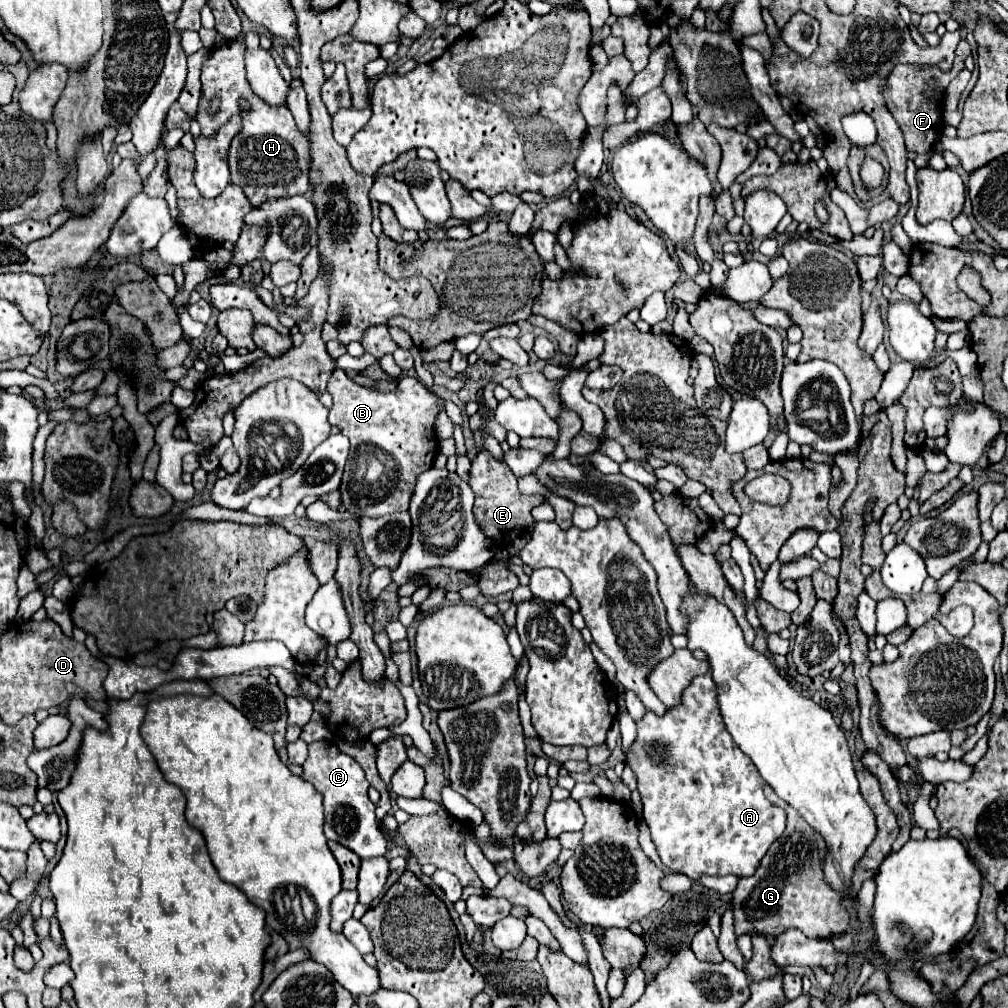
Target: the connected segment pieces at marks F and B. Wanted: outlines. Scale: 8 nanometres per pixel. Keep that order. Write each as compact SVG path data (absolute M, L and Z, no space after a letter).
M961 40L959 46L957 46L957 50L955 50L953 68L949 72L941 72L937 68L915 68L911 64L899 64L899 66L895 66L891 70L883 94L885 94L885 102L887 102L889 112L893 114L893 118L897 120L897 124L899 124L903 136L905 136L907 150L917 152L917 154L931 152L935 148L937 140L943 134L943 126L945 126L945 122L943 122L943 110L939 108L937 102L925 100L925 96L921 96L921 88L925 88L925 80L931 78L931 76L937 76L941 80L941 88L945 88L963 70L963 62L965 62L965 58L969 54L971 54L969 42L967 40Z
M335 368L327 388L333 396L329 422L339 426L351 440L349 464L345 466L341 484L345 510L359 518L379 518L409 510L415 482L419 474L433 466L437 454L435 418L445 400L431 394L417 378L411 376L401 378L393 392L379 392L375 388L355 384L341 368Z

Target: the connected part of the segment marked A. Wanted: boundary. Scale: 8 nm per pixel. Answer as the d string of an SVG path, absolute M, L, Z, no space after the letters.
M707 674L697 676L697 680L693 680L689 684L689 688L685 688L681 704L677 704L675 708L667 708L667 712L663 716L653 714L651 710L645 712L645 716L637 722L637 738L631 744L631 748L627 750L627 764L631 766L631 770L637 776L637 790L641 794L641 802L643 802L643 818L651 830L651 838L653 844L657 846L657 854L661 858L661 862L675 870L675 872L683 872L687 874L691 880L697 880L701 874L711 874L711 876L725 876L725 874L735 874L735 876L751 876L761 858L765 856L765 852L769 850L769 846L783 834L785 830L785 810L771 804L765 794L765 780L761 778L761 774L757 772L757 766L753 764L753 760L749 760L749 756L745 756L745 752L741 752L741 748L737 748L737 744L733 744L733 738L729 736L729 732L725 732L725 724L721 724L721 714L717 712L717 692L713 692L713 680Z

